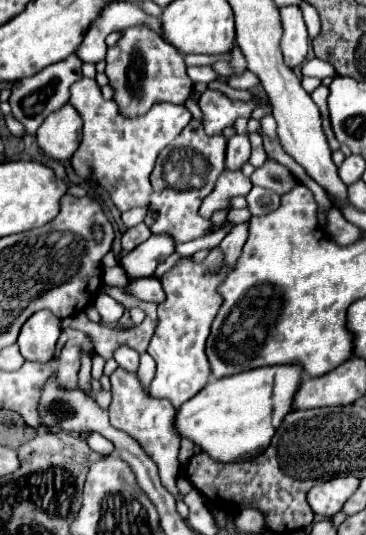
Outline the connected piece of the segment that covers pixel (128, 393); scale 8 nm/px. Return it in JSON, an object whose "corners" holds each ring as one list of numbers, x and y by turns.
{"corners":[[118,368,112,376,112,404,110,404,110,424,126,434,130,434,134,440,138,440,144,448,144,452,158,464,160,470,160,478,162,484,174,494,178,496,178,488,176,488,176,474,180,468,178,462,178,448,180,448,180,434,176,430,176,410,172,408,172,404,168,404,168,400,156,400,152,396,148,396,144,392,144,388,140,388,138,376,130,374,122,368]]}

